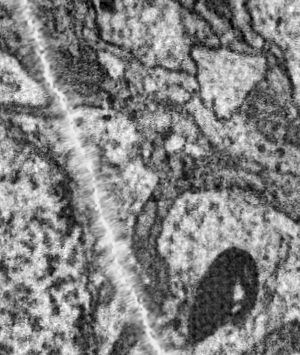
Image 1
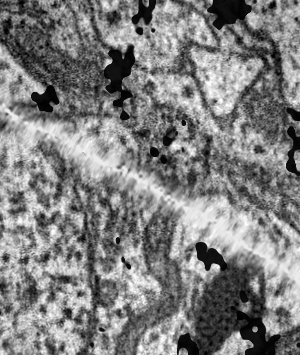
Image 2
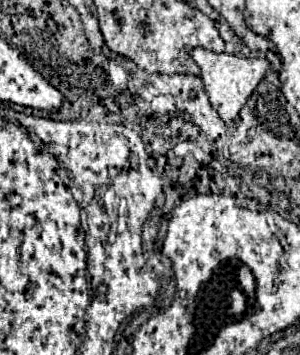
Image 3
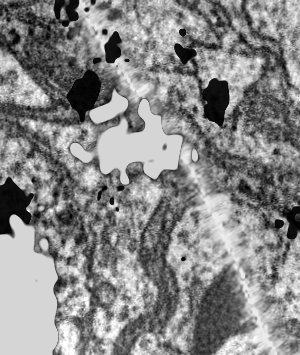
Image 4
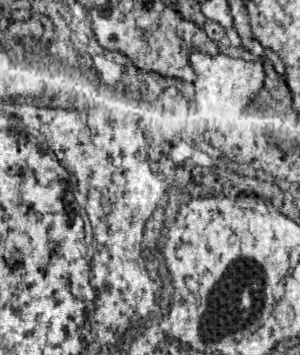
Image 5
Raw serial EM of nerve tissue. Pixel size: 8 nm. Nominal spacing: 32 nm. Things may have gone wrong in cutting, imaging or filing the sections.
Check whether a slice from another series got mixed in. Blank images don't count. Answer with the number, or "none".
none

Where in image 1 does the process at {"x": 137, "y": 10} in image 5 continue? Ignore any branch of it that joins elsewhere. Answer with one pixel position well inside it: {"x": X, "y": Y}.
{"x": 158, "y": 29}

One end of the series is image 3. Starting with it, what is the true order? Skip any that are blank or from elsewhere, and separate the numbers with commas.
3, 2, 4, 1, 5

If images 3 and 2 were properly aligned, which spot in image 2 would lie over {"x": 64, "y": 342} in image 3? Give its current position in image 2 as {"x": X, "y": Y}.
{"x": 69, "y": 345}

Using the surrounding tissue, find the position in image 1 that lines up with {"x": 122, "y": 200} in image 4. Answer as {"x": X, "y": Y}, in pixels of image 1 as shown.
{"x": 115, "y": 188}

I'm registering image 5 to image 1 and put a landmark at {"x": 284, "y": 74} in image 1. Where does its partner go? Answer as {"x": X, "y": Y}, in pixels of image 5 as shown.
{"x": 282, "y": 80}

